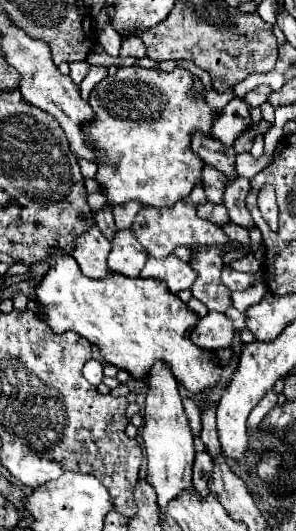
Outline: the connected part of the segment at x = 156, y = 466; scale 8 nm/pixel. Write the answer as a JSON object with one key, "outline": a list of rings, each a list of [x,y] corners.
{"outline":[[[164,362],[154,364],[154,370],[146,378],[146,388],[148,388],[148,396],[146,396],[146,414],[144,414],[144,428],[142,428],[142,440],[148,456],[146,480],[156,490],[160,511],[165,513],[168,502],[178,498],[182,492],[194,490],[192,464],[194,464],[196,450],[194,450],[194,440],[192,440],[186,414],[182,410],[182,400],[178,396],[178,384],[170,374],[170,368],[164,366]]]}

